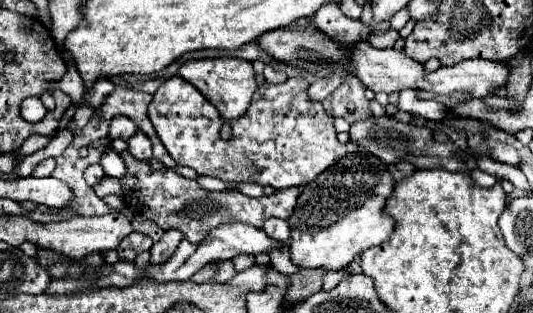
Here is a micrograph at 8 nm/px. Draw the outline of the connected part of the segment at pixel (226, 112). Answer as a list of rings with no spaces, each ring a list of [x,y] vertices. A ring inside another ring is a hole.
[[[205,58],[205,60],[191,60],[185,62],[179,70],[179,76],[191,82],[225,118],[225,122],[235,120],[245,114],[249,108],[251,96],[257,88],[255,84],[255,70],[251,62],[241,58]]]

